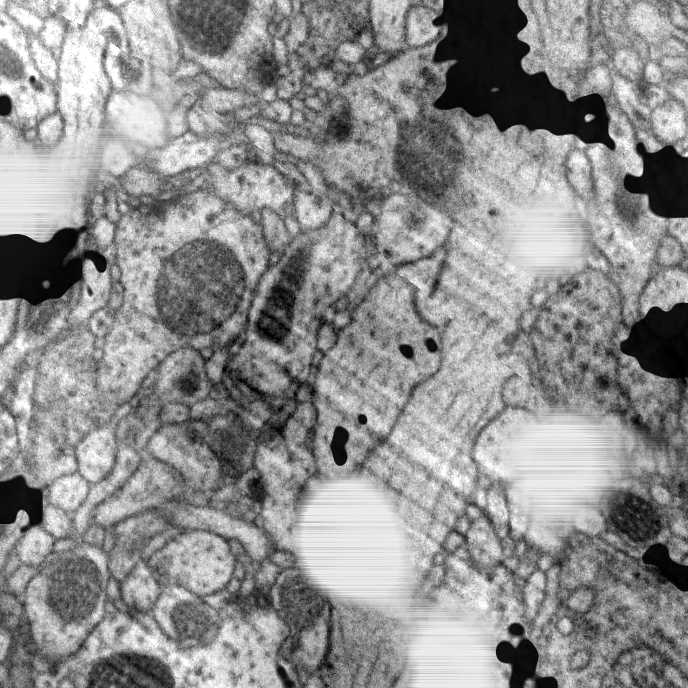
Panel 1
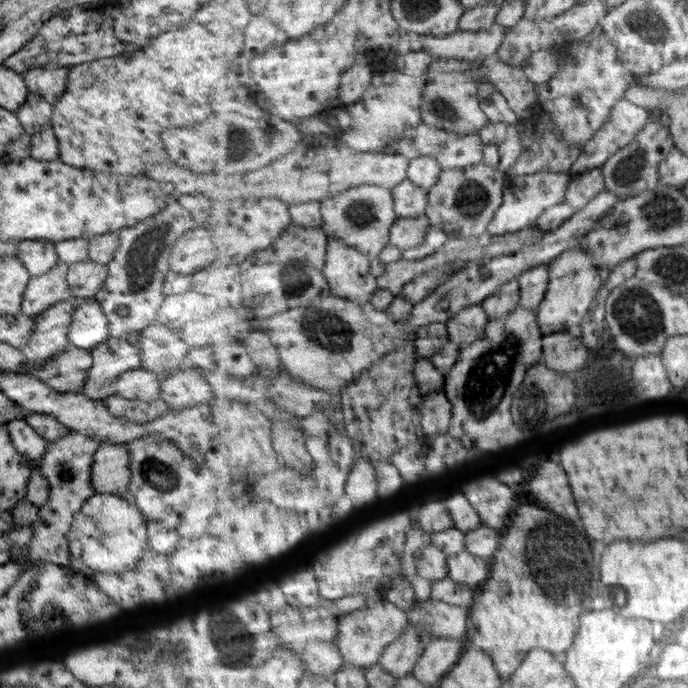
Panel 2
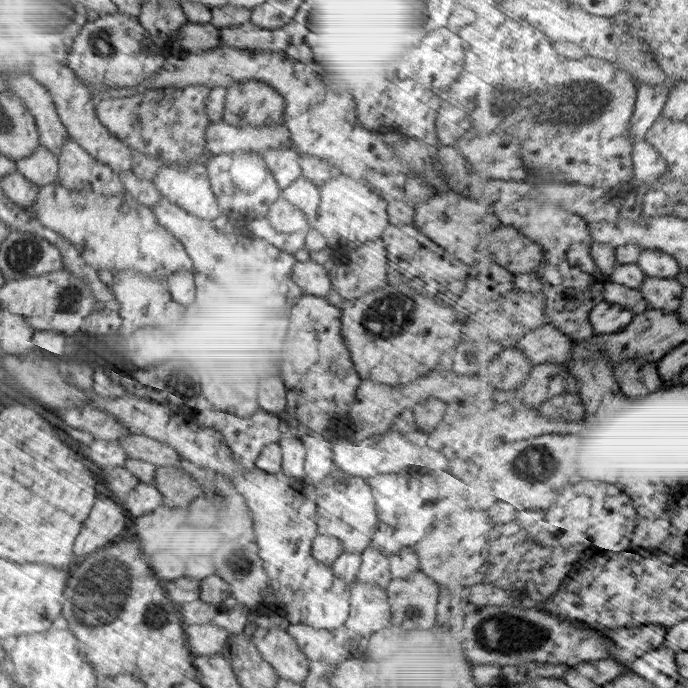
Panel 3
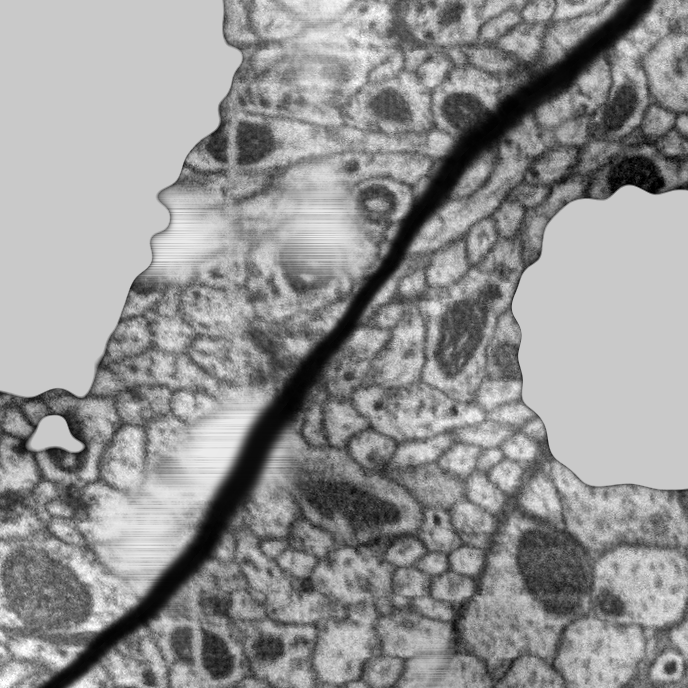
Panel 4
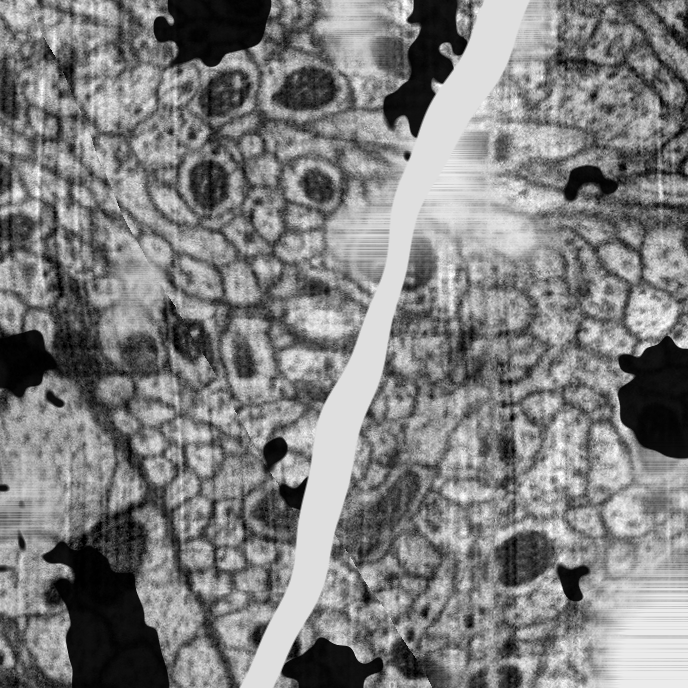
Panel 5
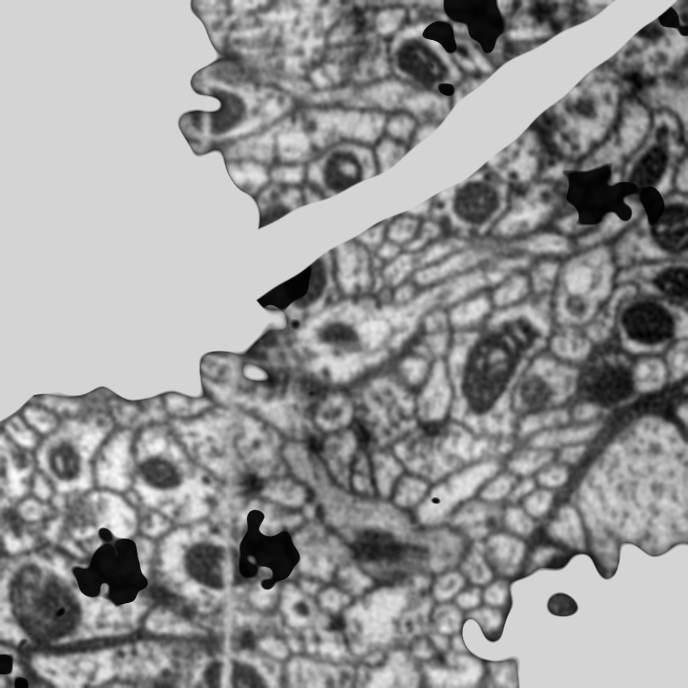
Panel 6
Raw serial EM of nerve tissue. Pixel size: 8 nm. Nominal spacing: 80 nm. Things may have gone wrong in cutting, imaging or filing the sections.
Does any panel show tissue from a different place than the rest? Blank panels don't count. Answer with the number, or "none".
1

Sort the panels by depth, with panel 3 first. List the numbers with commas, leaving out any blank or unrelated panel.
3, 2, 6, 4, 5

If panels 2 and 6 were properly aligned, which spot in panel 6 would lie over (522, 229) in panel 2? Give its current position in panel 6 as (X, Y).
(529, 233)

